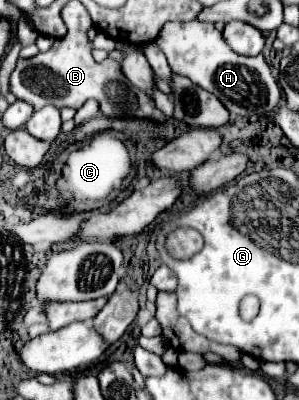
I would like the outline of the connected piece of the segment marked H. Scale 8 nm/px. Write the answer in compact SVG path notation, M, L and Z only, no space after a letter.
M197 19L187 23L171 21L163 25L155 43L165 53L175 75L183 75L191 79L191 83L213 93L227 107L229 113L251 117L269 115L277 109L281 101L281 89L271 75L265 57L261 53L255 57L245 57L231 51L229 45L223 41L221 31L213 23L203 23Z

